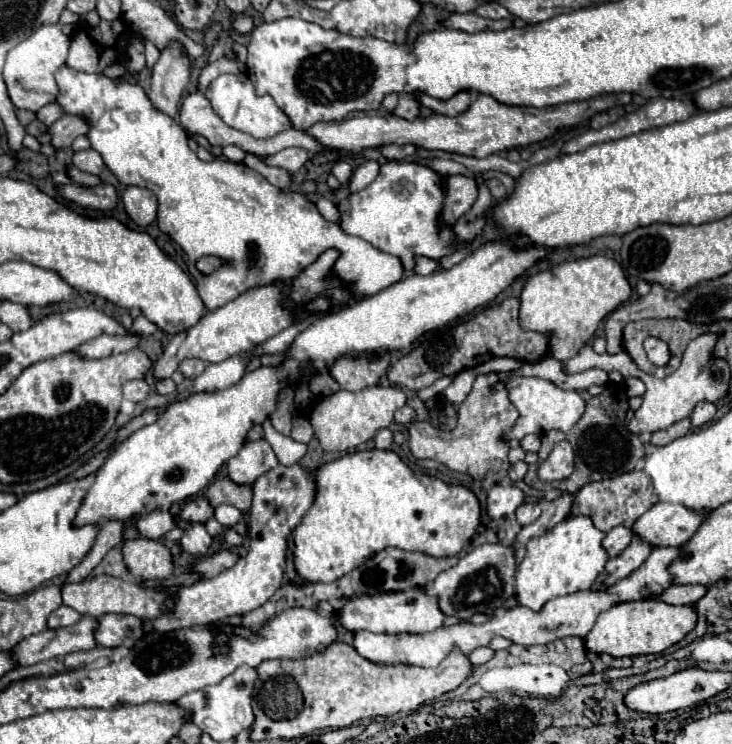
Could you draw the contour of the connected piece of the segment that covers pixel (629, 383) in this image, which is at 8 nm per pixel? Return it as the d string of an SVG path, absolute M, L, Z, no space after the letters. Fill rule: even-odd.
M628 378L626 380L626 394L628 396L642 396L644 394L644 382L640 378Z

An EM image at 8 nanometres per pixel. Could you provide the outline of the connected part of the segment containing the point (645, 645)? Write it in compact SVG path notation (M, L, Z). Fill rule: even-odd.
M656 600L620 602L598 616L594 628L584 638L584 646L588 652L610 654L614 658L656 654L680 642L694 626L696 612L692 606L670 606Z

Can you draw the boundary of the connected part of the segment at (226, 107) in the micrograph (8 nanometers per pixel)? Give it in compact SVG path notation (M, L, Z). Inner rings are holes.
M222 74L216 80L210 82L210 86L206 88L206 98L210 100L214 112L232 128L246 132L254 138L272 138L274 134L280 134L282 130L288 130L292 124L286 118L286 114L282 114L282 110L278 110L276 102L270 98L270 94L258 96L254 90L254 84L250 82L250 78L246 74Z

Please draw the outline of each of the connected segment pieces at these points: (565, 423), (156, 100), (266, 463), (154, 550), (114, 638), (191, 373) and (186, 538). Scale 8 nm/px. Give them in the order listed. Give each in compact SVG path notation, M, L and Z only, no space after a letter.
M524 376L512 378L508 382L508 392L510 392L512 404L520 412L520 418L516 420L514 428L508 432L506 438L516 438L516 440L522 440L528 434L540 436L544 434L544 430L552 430L552 428L568 432L582 418L584 406L586 406L586 402L574 402L574 392L562 390L542 378L524 378Z
M172 40L152 70L152 84L148 98L150 102L168 116L178 112L182 92L190 78L190 58L182 54L180 42Z
M266 440L246 442L242 450L228 460L228 478L234 484L254 484L256 478L272 470L276 464L276 454Z
M146 538L126 540L122 546L122 552L124 552L124 562L128 570L138 580L172 576L172 570L174 570L172 554L162 542L146 540Z
M104 614L98 618L98 628L94 632L96 644L116 648L116 646L132 646L144 634L142 620L136 616L122 616L122 614Z
M188 358L186 362L180 362L180 372L186 378L198 378L198 374L202 374L206 368L206 362L198 360L198 358Z
M192 524L192 526L184 532L180 544L182 544L182 550L184 550L186 554L204 556L204 554L208 552L210 544L212 544L212 536L206 532L204 524Z

